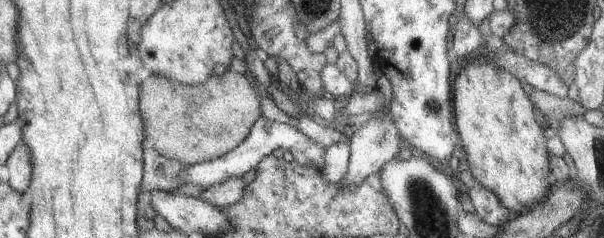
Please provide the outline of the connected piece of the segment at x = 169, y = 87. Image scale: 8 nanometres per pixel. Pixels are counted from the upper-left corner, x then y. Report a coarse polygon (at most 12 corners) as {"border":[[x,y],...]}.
{"border":[[226,68],[197,85],[147,74],[150,148],[185,165],[224,156],[260,116]]}

